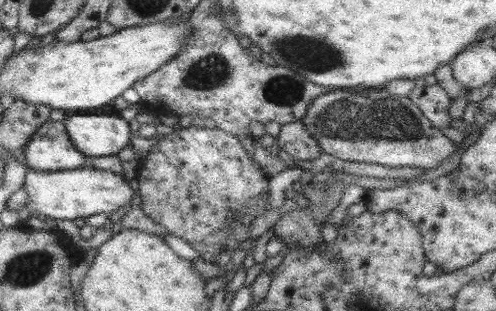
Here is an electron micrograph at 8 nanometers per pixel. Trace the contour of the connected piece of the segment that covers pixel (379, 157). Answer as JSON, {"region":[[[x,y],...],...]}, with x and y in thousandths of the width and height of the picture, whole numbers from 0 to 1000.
{"region":[[[681,283],[643,305],[619,347],[607,392],[627,437],[641,453],[649,486],[698,518],[762,524],[778,537],[845,537],[875,543],[911,505],[921,476],[915,457],[895,437],[831,322],[819,309],[794,305],[770,283]]]}

